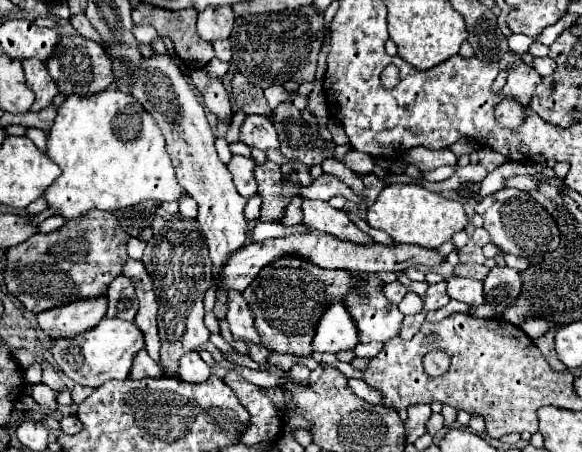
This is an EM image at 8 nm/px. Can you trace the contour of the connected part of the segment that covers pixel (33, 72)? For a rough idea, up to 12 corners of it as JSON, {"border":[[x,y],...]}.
{"border":[[38,59],[22,63],[26,85],[36,95],[30,111],[46,109],[58,87]]}

